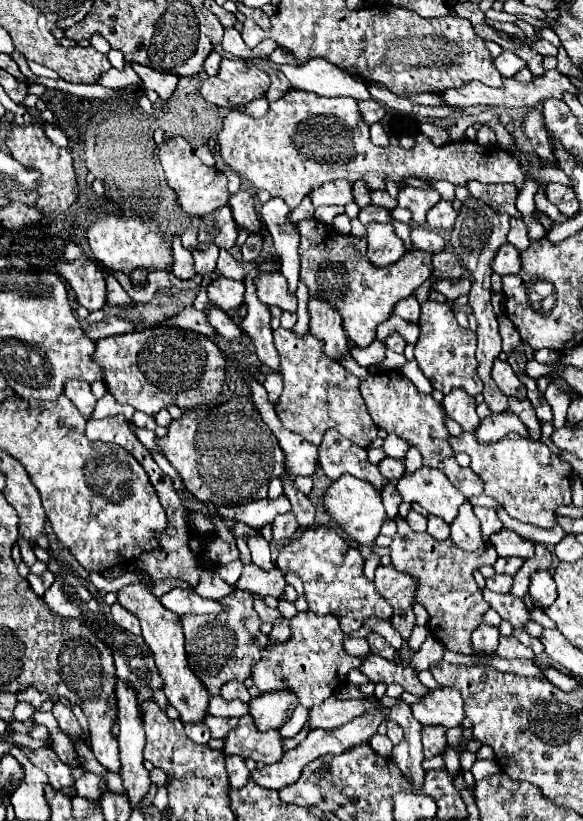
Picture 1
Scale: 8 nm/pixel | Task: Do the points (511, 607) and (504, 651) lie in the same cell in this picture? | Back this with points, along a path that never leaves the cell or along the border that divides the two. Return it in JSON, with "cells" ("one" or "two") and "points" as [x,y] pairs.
{"cells":"two","points":[[512,635],[519,642],[521,642],[521,644],[524,644],[525,646],[531,648],[531,650],[533,650],[533,652],[536,655]]}

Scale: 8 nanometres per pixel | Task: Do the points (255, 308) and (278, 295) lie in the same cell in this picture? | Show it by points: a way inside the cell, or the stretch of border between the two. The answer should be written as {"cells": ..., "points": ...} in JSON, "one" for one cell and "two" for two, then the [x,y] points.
{"cells":"two","points":[[268,307],[256,295],[254,279],[260,273],[275,273],[279,270]]}

